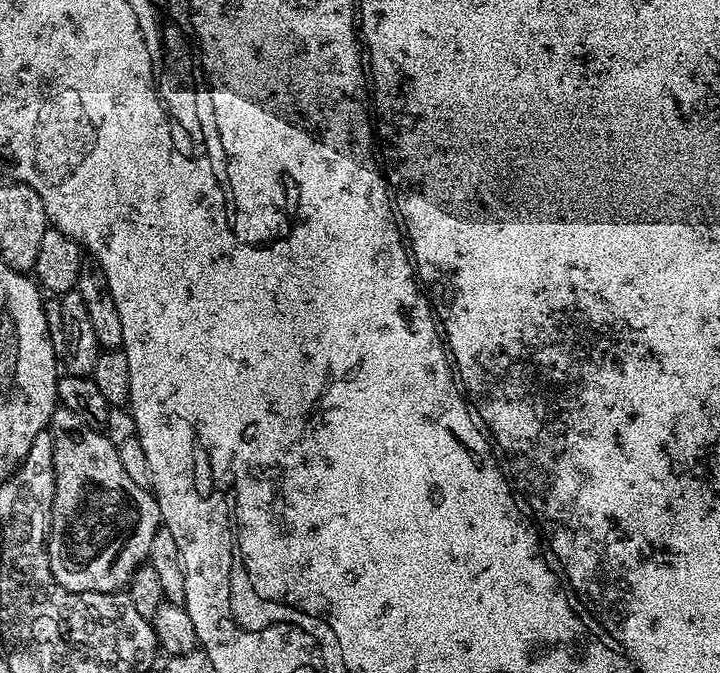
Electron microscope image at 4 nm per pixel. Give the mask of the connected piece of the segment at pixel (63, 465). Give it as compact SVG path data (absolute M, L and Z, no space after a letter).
M63 406L57 407L46 431L54 442L54 502L52 503L52 526L48 529L48 557L54 578L63 588L71 592L119 592L127 589L134 573L140 569L141 564L147 561L150 554L150 542L154 542L154 534L162 526L156 497L149 489L138 486L138 482L133 482L126 475L126 470L122 467L119 447L112 444L110 438L105 436L101 429L92 428L86 422L82 422L82 418L74 414L74 410L66 410Z

